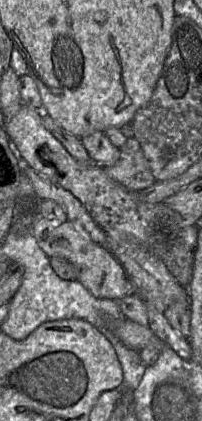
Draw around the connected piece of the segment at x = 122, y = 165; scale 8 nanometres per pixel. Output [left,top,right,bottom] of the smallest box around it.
[103,134,154,192]

